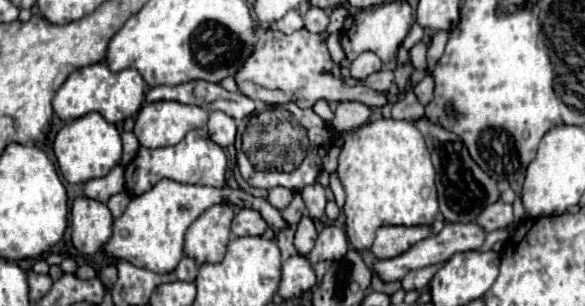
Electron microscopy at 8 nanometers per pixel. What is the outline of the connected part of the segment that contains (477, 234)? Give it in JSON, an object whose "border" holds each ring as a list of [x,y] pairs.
{"border":[[[447,222],[443,226],[443,230],[437,234],[437,236],[431,236],[431,238],[425,238],[421,240],[419,244],[411,246],[405,254],[401,256],[395,256],[395,258],[389,258],[389,260],[375,260],[373,262],[373,270],[379,272],[379,276],[385,280],[385,282],[395,282],[395,280],[401,280],[407,272],[411,270],[417,270],[417,268],[425,268],[425,266],[433,266],[433,264],[443,264],[447,258],[451,258],[453,254],[457,252],[467,252],[467,250],[477,250],[483,246],[483,230],[481,226],[477,226],[475,222],[469,222],[469,224],[461,224],[461,222]]]}

